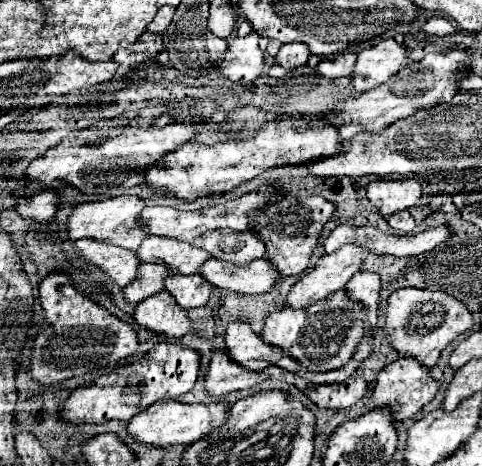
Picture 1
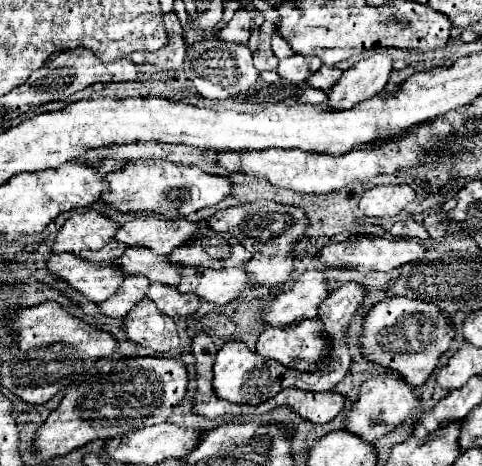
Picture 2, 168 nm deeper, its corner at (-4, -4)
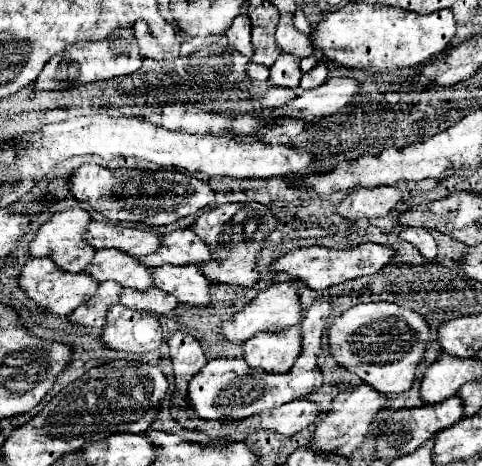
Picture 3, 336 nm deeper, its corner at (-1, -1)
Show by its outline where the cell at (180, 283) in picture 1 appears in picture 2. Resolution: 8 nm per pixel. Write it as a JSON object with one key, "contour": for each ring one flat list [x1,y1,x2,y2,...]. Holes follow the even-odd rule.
{"contour":[[151,283,147,297,155,301,155,305,165,313,165,315,193,315,201,303,201,299,193,297,191,293,179,293,175,287,165,287,163,283]]}

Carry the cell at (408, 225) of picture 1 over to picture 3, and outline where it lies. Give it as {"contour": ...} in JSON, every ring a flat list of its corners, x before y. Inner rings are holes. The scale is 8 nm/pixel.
{"contour":[[402,228,400,234,398,234,402,240,410,242,412,246,418,248,418,252,428,260,428,262,434,262,436,258,436,242,432,238,432,234,428,230,422,230,422,228]]}

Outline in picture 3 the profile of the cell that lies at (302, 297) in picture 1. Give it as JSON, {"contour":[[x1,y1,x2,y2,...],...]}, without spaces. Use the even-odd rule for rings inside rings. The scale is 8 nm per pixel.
{"contour":[[274,282,270,284,266,290,258,292,254,300,250,300,232,320,224,322,220,328,220,334,224,336,224,340,232,342,232,344,244,344,246,340,250,340,256,332,280,332,286,330,294,324,298,324,302,320,302,306,300,300,296,296,296,288,300,286,300,282]]}

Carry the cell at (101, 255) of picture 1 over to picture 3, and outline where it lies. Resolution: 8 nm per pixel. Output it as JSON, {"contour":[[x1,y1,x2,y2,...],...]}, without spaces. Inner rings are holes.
{"contour":[[28,258,26,264,20,270,18,276,18,286,26,292,26,296,30,300,34,300,34,304,44,310,46,314,54,314,54,316,66,316,70,314,74,308,78,308,80,304,84,304,90,296,94,296,96,288,100,286,92,276,80,272,80,274,70,274,70,272,62,272,50,258]]}

